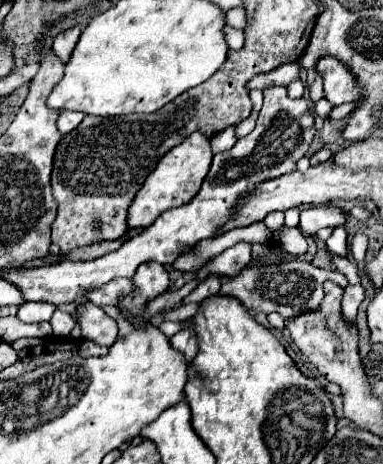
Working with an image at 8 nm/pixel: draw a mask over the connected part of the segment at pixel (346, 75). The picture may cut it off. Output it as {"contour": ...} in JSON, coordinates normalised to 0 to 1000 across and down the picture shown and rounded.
{"contour":[[[841,123],[830,131],[830,157],[846,166],[846,200],[867,226],[940,218],[945,188],[930,162],[877,123]]]}

